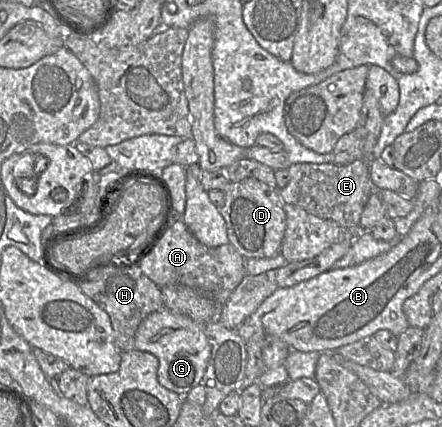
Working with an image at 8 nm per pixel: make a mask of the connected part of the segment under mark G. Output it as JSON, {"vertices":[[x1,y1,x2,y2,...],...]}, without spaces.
{"vertices":[[166,308,149,314,140,323,135,333,134,345,135,350,149,352,157,357,158,382,183,398,192,388,200,384,211,356,211,345,204,333,203,324]]}

